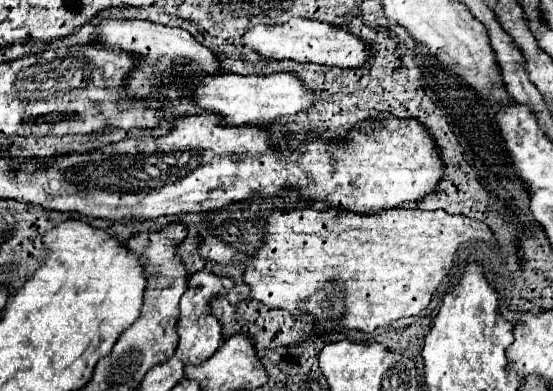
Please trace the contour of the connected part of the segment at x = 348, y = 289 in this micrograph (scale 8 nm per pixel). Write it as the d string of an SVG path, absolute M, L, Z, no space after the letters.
M294 209L284 213L272 213L266 219L266 243L248 261L244 281L246 285L250 285L254 299L272 309L288 309L294 317L300 317L304 321L314 321L314 317L306 315L300 309L300 303L304 303L304 299L312 293L322 291L328 281L336 281L336 285L344 285L342 291L346 295L346 317L340 321L340 325L372 333L378 327L384 327L402 317L418 315L422 309L426 309L434 291L450 269L454 253L462 243L468 243L472 239L488 241L490 245L494 245L492 231L486 227L486 223L470 217L450 215L442 209L390 209L380 211L378 215L362 215L340 209Z

